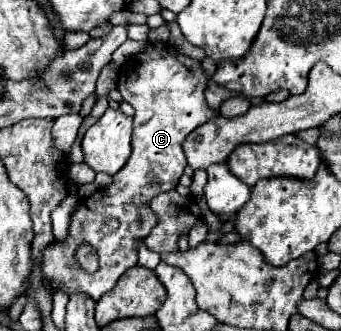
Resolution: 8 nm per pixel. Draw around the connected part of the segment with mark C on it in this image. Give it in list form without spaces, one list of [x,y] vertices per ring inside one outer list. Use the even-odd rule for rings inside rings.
[[[148,44],[142,54],[128,58],[118,72],[118,92],[124,102],[134,108],[134,132],[132,132],[132,156],[126,166],[112,176],[112,184],[96,190],[90,198],[82,200],[72,216],[70,234],[64,244],[54,242],[46,250],[42,272],[52,288],[64,288],[68,294],[82,290],[98,300],[112,290],[118,278],[136,264],[136,240],[150,234],[156,218],[150,210],[150,200],[160,192],[176,188],[178,178],[186,166],[182,150],[184,138],[208,122],[216,114],[204,100],[208,74],[200,60],[180,54],[170,44]],[[88,242],[100,256],[100,268],[94,274],[86,274],[76,264],[74,252],[78,244]]]

